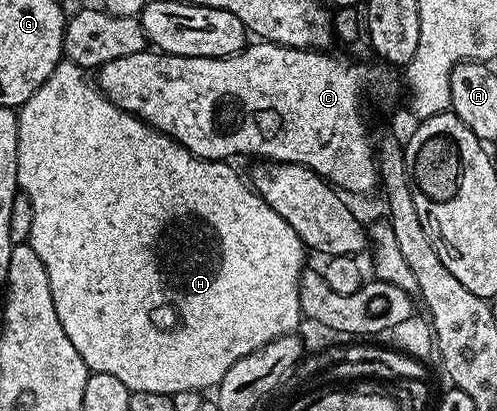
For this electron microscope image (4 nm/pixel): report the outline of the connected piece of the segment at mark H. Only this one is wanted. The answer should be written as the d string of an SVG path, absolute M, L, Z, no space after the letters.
M65 60L63 63L56 65L54 71L46 79L46 83L42 83L42 87L38 87L38 91L34 91L34 95L30 95L30 99L25 105L19 106L18 109L18 175L16 176L16 184L19 192L24 193L32 200L32 226L28 229L27 240L30 242L32 250L38 255L38 259L42 259L42 267L46 267L46 275L50 279L50 291L54 299L54 311L58 311L58 319L62 323L62 331L66 331L66 339L70 339L70 343L74 343L74 351L78 351L78 355L82 355L82 359L88 365L89 370L94 373L105 373L106 375L115 375L117 379L122 379L122 383L126 383L126 387L132 392L162 392L167 394L177 393L178 391L197 391L211 390L219 385L222 375L226 375L226 371L230 371L232 364L238 359L242 359L246 355L250 355L254 351L258 351L266 343L270 343L275 337L286 337L297 332L300 321L302 322L302 314L300 312L300 274L306 268L304 256L306 250L302 239L298 239L298 235L294 231L294 227L290 227L290 223L286 223L286 219L282 219L280 215L264 199L259 197L256 190L252 188L247 180L244 181L231 169L227 160L207 161L195 155L188 149L183 149L173 137L168 137L165 133L160 133L154 127L150 127L144 121L138 120L134 115L130 115L126 111L122 111L114 103L110 103L110 99L100 92L95 84L88 82L89 74L76 66L73 61Z

